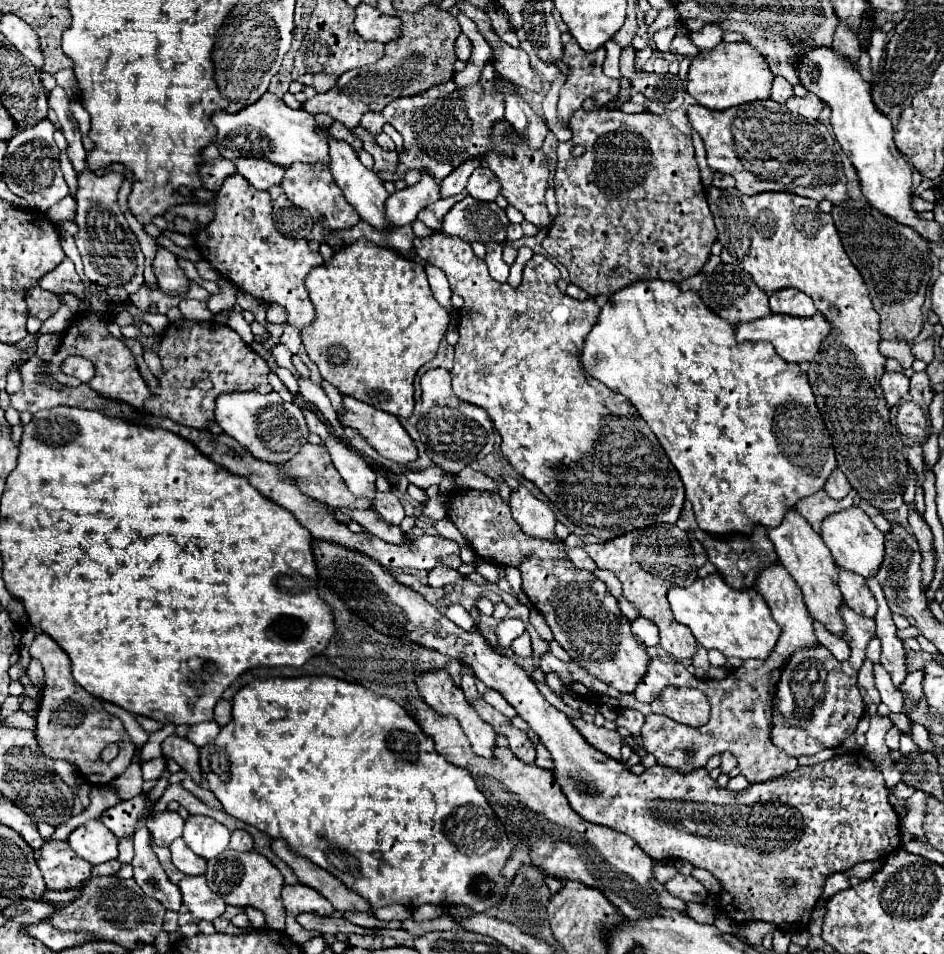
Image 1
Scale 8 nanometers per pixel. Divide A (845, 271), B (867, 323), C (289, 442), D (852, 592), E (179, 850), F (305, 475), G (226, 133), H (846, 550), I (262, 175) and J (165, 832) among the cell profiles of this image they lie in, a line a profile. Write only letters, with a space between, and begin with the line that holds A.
A B
C
D
E
F
G
H
I
J

